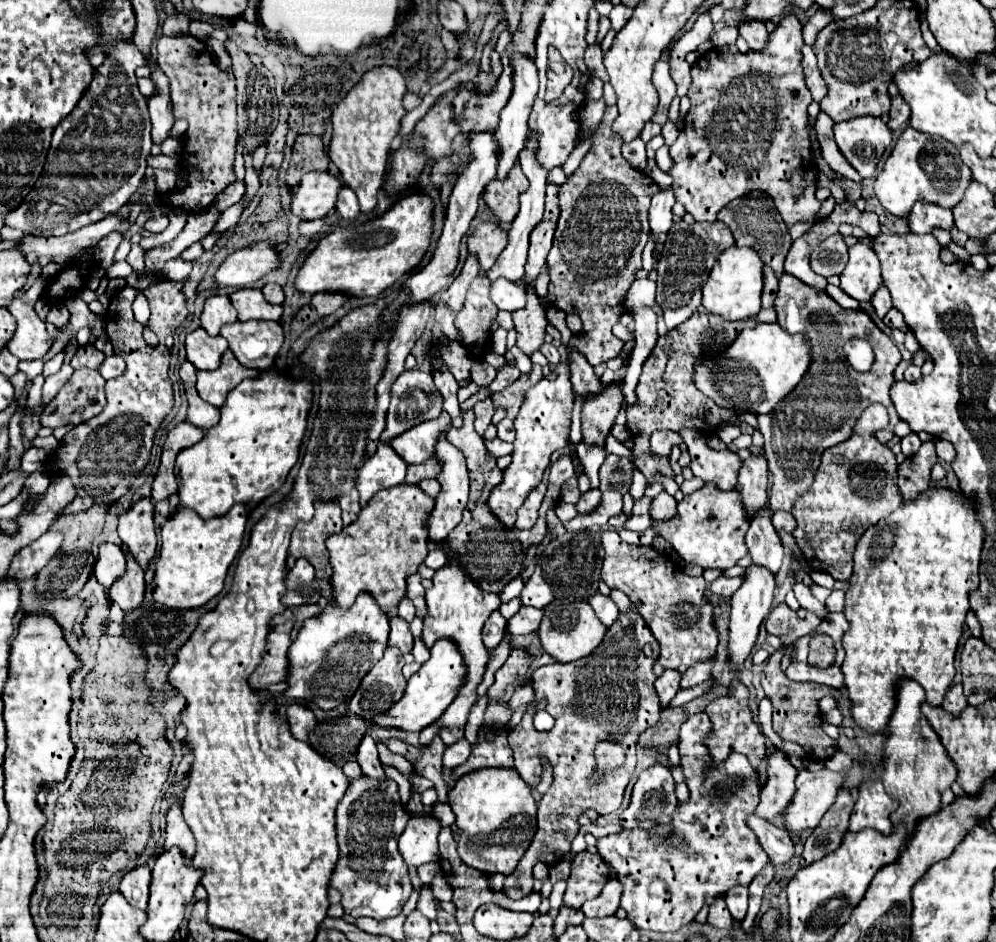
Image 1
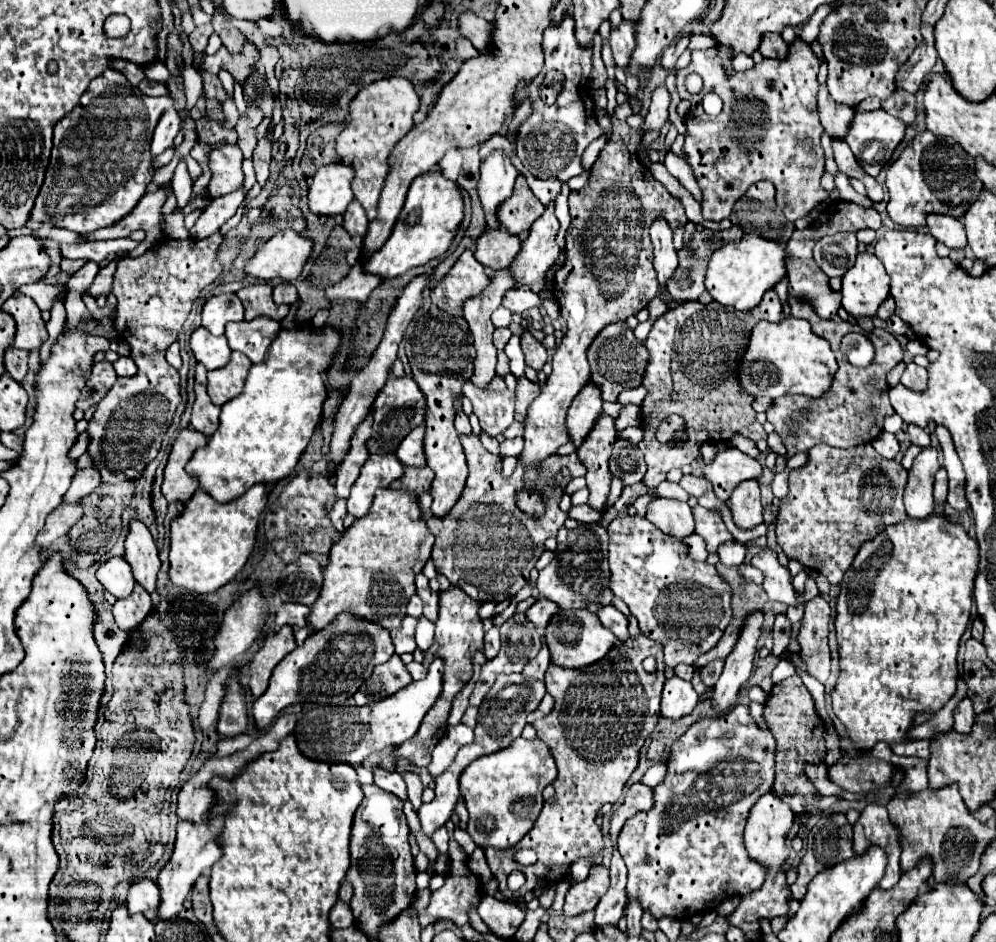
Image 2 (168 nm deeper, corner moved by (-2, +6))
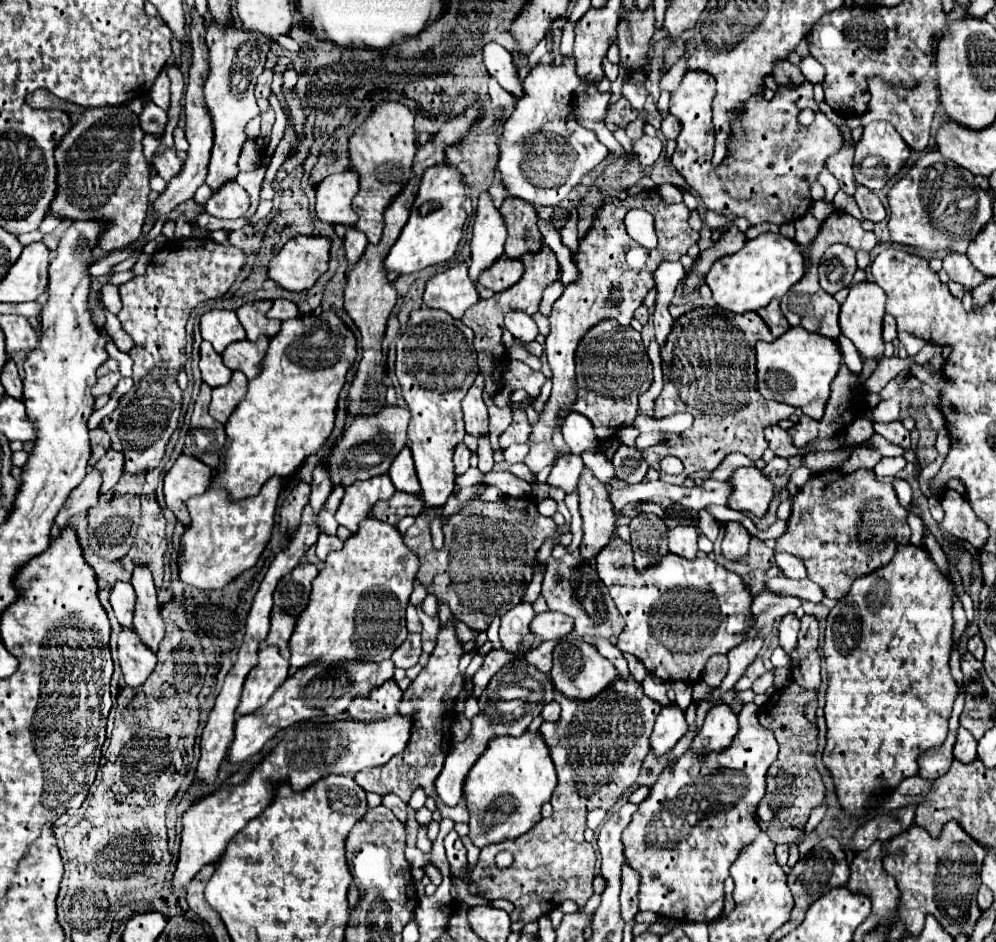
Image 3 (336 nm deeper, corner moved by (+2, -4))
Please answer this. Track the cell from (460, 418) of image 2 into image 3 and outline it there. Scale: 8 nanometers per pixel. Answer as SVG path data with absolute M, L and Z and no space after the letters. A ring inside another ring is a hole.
M460 445L454 453L454 471L456 475L462 475L466 473L468 467L470 467L470 451L464 445Z

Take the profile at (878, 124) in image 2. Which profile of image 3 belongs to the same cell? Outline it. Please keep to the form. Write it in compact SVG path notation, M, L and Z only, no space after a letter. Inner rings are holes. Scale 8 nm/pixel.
M872 121L870 125L864 127L860 141L856 143L856 155L854 155L854 173L856 181L870 191L880 191L908 161L910 157L910 147L906 141L902 141L900 133L884 121Z

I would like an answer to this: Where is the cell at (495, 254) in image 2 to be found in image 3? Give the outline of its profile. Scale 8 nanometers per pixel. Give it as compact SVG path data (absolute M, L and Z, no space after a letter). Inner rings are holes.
M500 257L486 273L480 277L480 285L492 289L494 293L502 293L516 285L524 273L522 261L510 261L508 257Z

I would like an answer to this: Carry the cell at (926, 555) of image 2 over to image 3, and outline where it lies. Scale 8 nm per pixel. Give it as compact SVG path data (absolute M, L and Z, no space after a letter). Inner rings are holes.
M914 545L898 547L898 555L894 555L894 561L890 561L890 565L854 581L850 593L846 597L842 597L836 603L836 607L830 611L828 621L826 621L826 639L824 639L826 641L824 643L824 661L826 661L826 671L828 671L828 691L826 691L824 713L826 713L828 733L826 733L826 747L824 747L822 761L834 779L834 791L840 801L840 807L852 819L866 817L870 809L878 809L880 807L876 803L878 797L882 797L884 793L890 793L890 789L896 789L902 779L918 773L920 753L924 753L930 747L942 745L942 741L946 739L952 703L958 695L958 685L956 685L956 681L950 673L950 665L948 665L950 651L952 651L952 625L954 625L952 623L952 585L938 571L938 567L930 559L930 555L922 547L914 547Z

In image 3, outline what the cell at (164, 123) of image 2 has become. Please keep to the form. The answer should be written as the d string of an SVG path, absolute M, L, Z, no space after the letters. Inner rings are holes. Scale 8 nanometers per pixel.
M168 149L164 151L162 155L156 155L154 157L154 165L158 169L158 175L164 179L164 181L170 181L172 177L176 177L184 165L182 159L176 157L176 151L174 149Z

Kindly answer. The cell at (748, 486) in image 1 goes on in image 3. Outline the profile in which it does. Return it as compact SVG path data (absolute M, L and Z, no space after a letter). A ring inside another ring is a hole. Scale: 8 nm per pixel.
M726 523L726 535L722 541L722 555L728 561L740 561L748 555L750 533L740 523Z

